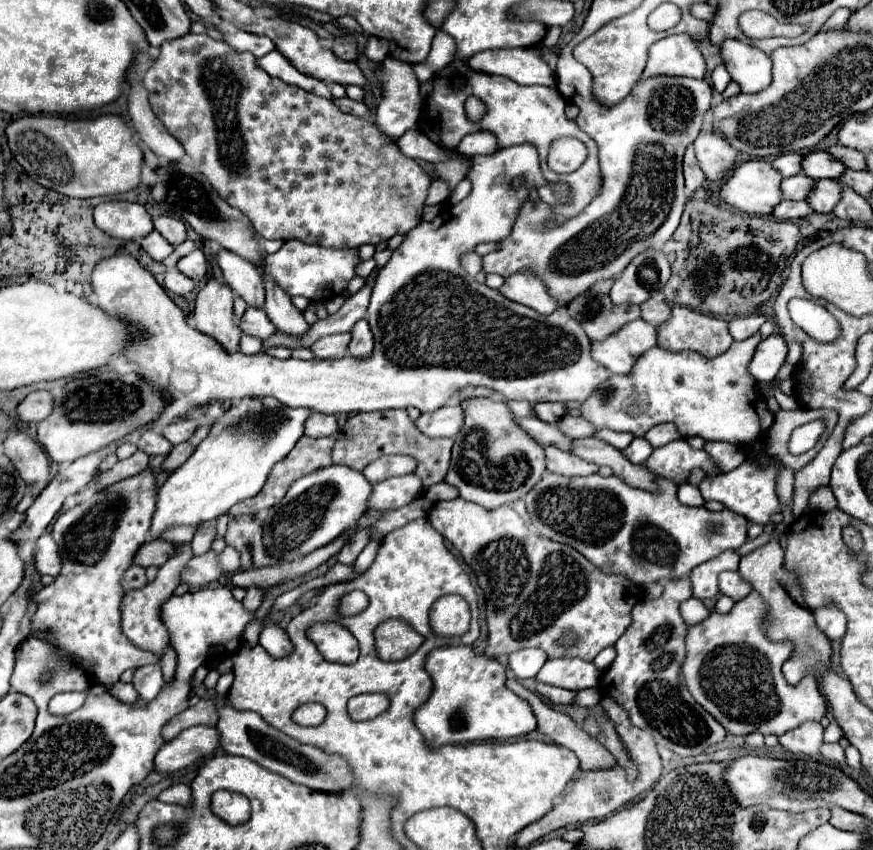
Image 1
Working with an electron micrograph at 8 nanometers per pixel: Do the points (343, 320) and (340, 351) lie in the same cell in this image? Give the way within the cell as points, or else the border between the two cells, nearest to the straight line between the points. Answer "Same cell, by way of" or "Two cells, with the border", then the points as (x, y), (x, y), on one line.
Two cells, with the border (311, 348), (311, 346), (316, 341), (318, 341), (318, 339), (327, 337), (328, 335), (351, 332)

